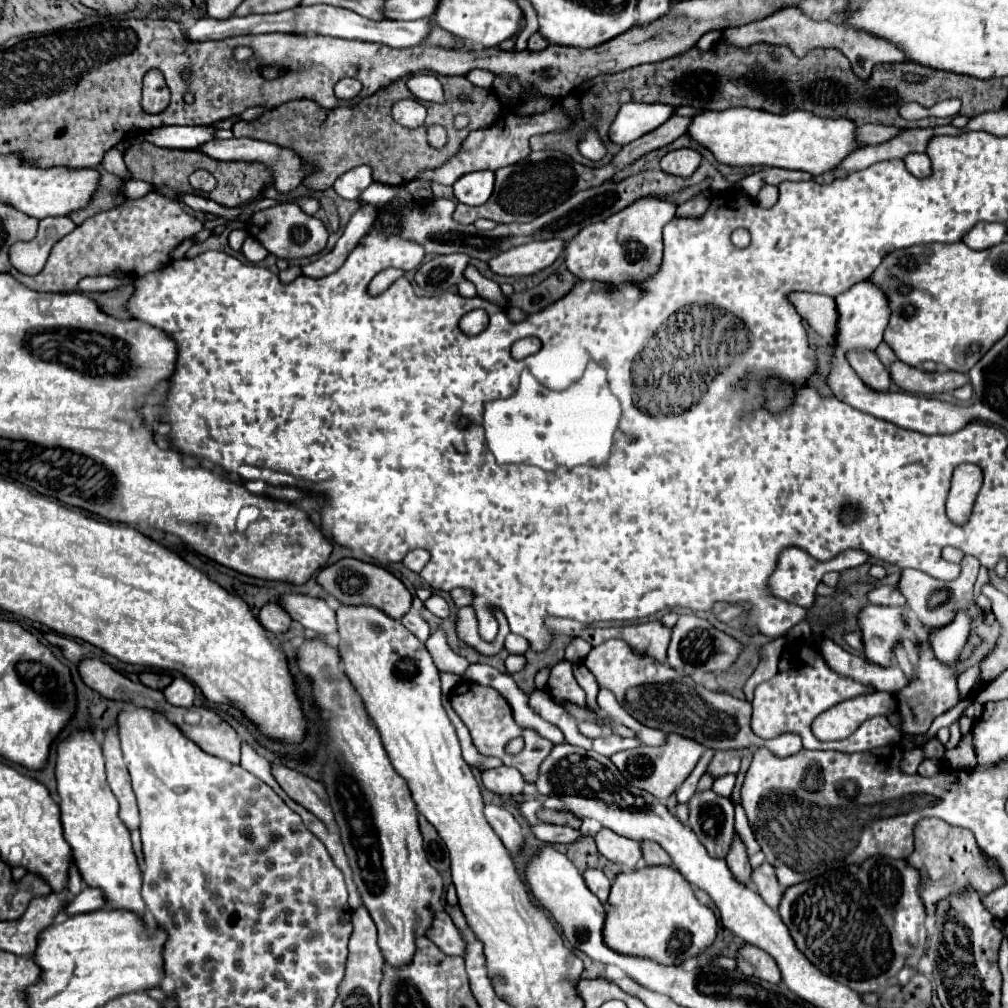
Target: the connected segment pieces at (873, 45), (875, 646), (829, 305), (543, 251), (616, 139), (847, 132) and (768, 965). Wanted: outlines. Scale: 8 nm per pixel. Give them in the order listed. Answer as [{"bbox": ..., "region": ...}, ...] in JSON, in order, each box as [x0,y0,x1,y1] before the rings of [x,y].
[{"bbox":[722,7,904,77],"region":[[[798,7],[782,9],[776,15],[770,15],[766,19],[760,19],[760,21],[754,21],[754,23],[736,27],[736,29],[726,29],[722,33],[722,41],[732,43],[732,47],[748,47],[748,45],[754,45],[754,43],[768,43],[768,45],[774,45],[774,47],[784,45],[790,51],[794,51],[796,57],[804,57],[808,51],[814,51],[814,49],[838,49],[848,57],[848,61],[852,63],[854,73],[860,75],[860,77],[868,77],[872,67],[878,65],[878,63],[904,61],[902,51],[892,47],[888,41],[866,35],[866,33],[856,31],[856,29],[850,29],[846,25],[838,27],[836,23],[830,23],[826,19],[814,21]]]},{"bbox":[858,605,916,665],"region":[[[866,605],[858,613],[858,627],[862,633],[866,659],[878,665],[890,665],[890,649],[902,637],[916,643],[916,635],[904,629],[904,607],[876,607]]]},{"bbox":[788,291,836,343],"region":[[[796,291],[788,295],[788,301],[816,333],[820,333],[828,339],[828,343],[832,343],[832,337],[836,333],[836,305],[832,297]]]},{"bbox":[488,239,566,277],"region":[[[562,239],[526,243],[522,247],[512,247],[502,255],[496,255],[488,265],[494,273],[506,275],[506,277],[534,275],[550,267],[562,255],[564,247],[566,247],[566,241]]]},{"bbox":[608,103,674,147],"region":[[[624,103],[610,125],[608,137],[612,143],[624,147],[638,139],[640,135],[650,133],[652,129],[660,127],[668,117],[672,117],[674,107],[670,105],[646,105],[646,103]]]},{"bbox":[686,107,858,175],"region":[[[734,107],[726,111],[704,111],[694,115],[686,135],[688,139],[706,147],[718,163],[730,167],[766,165],[820,175],[834,169],[848,153],[858,149],[854,129],[856,125],[850,119],[822,119],[808,111],[774,115],[760,109]]]},{"bbox":[736,945,780,983],"region":[[[742,945],[736,955],[736,965],[738,971],[742,971],[748,977],[758,977],[768,983],[780,983],[780,971],[774,959],[756,945]]]}]

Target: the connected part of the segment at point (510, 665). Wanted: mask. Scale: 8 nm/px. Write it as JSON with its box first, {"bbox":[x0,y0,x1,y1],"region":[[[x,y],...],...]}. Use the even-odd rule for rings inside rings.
{"bbox":[506,655,526,673],"region":[[[510,655],[506,659],[506,671],[508,673],[518,673],[526,667],[526,657],[524,655]]]}

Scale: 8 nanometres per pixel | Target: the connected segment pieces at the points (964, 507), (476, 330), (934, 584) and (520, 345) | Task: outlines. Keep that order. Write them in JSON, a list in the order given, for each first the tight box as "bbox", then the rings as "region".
[{"bbox":[946,463,982,524],"region":[[[964,463],[954,469],[952,489],[946,503],[946,515],[952,519],[952,522],[964,524],[968,521],[980,487],[982,487],[980,467]]]},{"bbox":[460,309,488,335],"region":[[[482,309],[472,311],[472,328],[460,327],[460,329],[468,335],[476,335],[482,332],[488,325],[488,314]]]},{"bbox":[898,557,980,631],"region":[[[964,557],[960,565],[962,565],[960,577],[954,581],[948,581],[948,583],[934,579],[918,569],[904,569],[902,571],[900,581],[898,581],[898,589],[902,591],[910,609],[918,615],[924,629],[932,631],[936,627],[944,627],[944,625],[952,623],[952,619],[956,617],[956,611],[960,611],[960,607],[968,607],[968,615],[972,615],[972,621],[976,621],[978,609],[976,609],[976,603],[972,601],[972,597],[974,597],[974,581],[978,575],[980,561],[976,557]]]},{"bbox":[512,337,540,359],"region":[[[536,337],[520,339],[512,345],[512,357],[514,359],[524,359],[528,355],[534,355],[538,349],[540,349],[540,339],[536,339]]]}]

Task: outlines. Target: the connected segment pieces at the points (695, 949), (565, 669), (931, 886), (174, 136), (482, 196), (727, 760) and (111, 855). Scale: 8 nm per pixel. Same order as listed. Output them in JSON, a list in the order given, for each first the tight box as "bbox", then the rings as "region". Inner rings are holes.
[{"bbox":[604,867,716,963],"region":[[[644,867],[616,875],[606,907],[604,943],[624,955],[684,963],[712,945],[716,927],[714,911],[698,903],[692,885],[674,867]]]},{"bbox":[548,661,586,707],"region":[[[560,661],[550,669],[550,677],[548,677],[548,689],[554,697],[556,703],[560,701],[572,701],[576,705],[586,707],[586,697],[582,687],[576,683],[574,673],[572,673],[572,663],[568,661]]]},{"bbox":[908,819,1006,911],"region":[[[922,819],[914,829],[914,839],[914,853],[908,857],[908,863],[916,867],[922,875],[920,897],[928,911],[934,911],[940,899],[964,887],[974,887],[978,893],[988,895],[990,891],[1006,883],[1002,871],[994,861],[986,865],[980,859],[980,847],[976,845],[972,831],[968,829],[952,827],[940,819]]]},{"bbox":[144,127,216,149],"region":[[[160,127],[144,135],[146,141],[158,147],[198,149],[216,137],[216,127]]]},{"bbox":[454,171,494,207],"region":[[[494,171],[468,173],[454,183],[456,201],[470,207],[478,207],[486,203],[492,191],[494,191]]]},{"bbox":[708,751,740,777],"region":[[[716,751],[708,765],[708,773],[712,773],[714,777],[722,777],[726,773],[738,773],[738,769],[740,769],[738,751]]]},{"bbox":[56,729,146,921],"region":[[[90,729],[76,731],[58,745],[56,781],[64,839],[72,847],[72,857],[84,883],[100,889],[108,907],[132,911],[144,921],[146,903],[140,895],[142,871],[132,851],[130,831],[118,817],[118,801],[106,783],[102,749]]]}]

